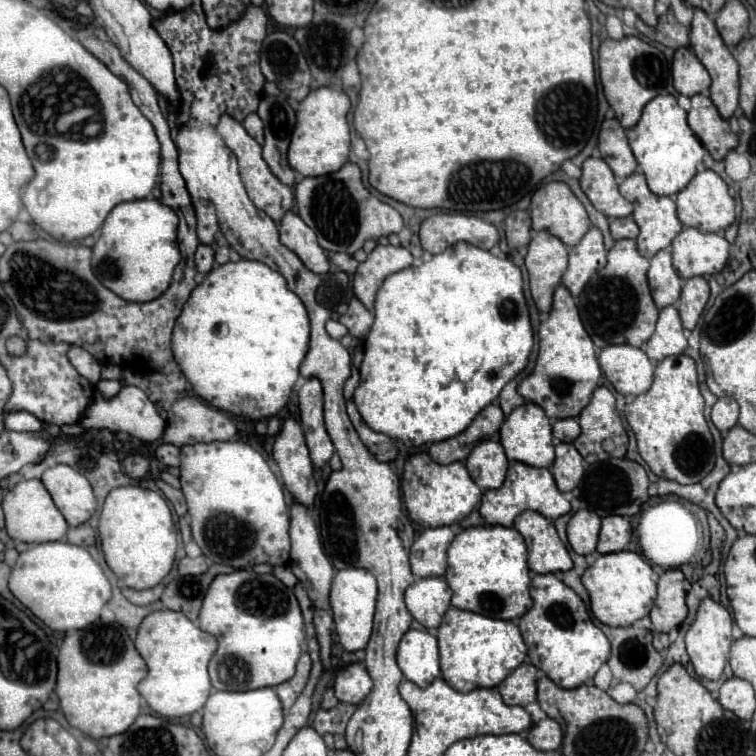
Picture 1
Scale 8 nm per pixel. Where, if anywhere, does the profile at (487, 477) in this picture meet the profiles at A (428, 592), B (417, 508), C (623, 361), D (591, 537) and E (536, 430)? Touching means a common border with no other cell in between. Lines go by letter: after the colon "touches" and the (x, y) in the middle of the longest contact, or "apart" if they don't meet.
A: apart
B: touches (472, 477)
C: apart
D: apart
E: touches (503, 449)

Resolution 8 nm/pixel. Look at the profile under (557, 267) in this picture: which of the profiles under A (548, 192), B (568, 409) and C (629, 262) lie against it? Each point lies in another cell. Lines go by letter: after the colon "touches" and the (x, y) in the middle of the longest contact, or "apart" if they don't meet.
A: touches (553, 235)
B: touches (552, 299)
C: apart

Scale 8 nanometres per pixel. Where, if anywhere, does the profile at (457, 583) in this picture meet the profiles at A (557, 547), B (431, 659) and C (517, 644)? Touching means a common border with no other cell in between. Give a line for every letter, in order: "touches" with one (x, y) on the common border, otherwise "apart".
A: touches (526, 547)
B: apart
C: touches (481, 614)

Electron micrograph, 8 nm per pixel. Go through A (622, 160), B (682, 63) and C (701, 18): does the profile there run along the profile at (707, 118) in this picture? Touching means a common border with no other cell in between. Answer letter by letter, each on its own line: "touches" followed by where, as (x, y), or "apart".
A: apart
B: touches (699, 93)
C: touches (716, 107)

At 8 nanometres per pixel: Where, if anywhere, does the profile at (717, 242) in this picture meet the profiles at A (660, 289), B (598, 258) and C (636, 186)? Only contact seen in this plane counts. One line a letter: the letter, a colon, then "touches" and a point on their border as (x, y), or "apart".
A: touches (675, 268)
B: apart
C: touches (675, 236)

